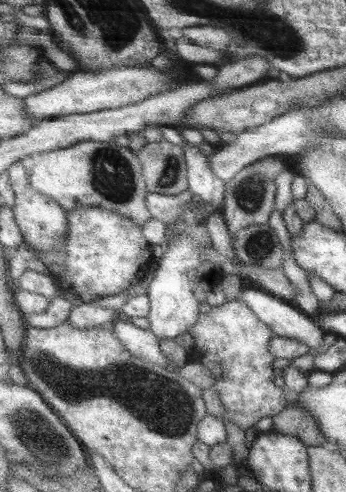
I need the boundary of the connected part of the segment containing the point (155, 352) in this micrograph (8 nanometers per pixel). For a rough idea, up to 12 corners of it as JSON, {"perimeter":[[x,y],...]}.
{"perimeter":[[120,316],[114,330],[136,357],[167,367],[157,338]]}

